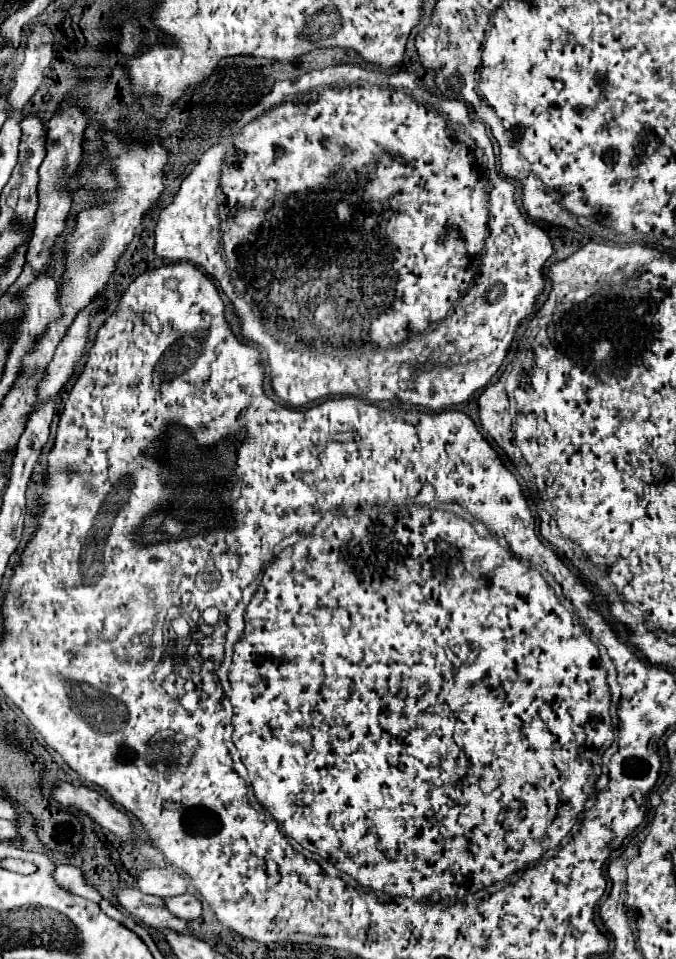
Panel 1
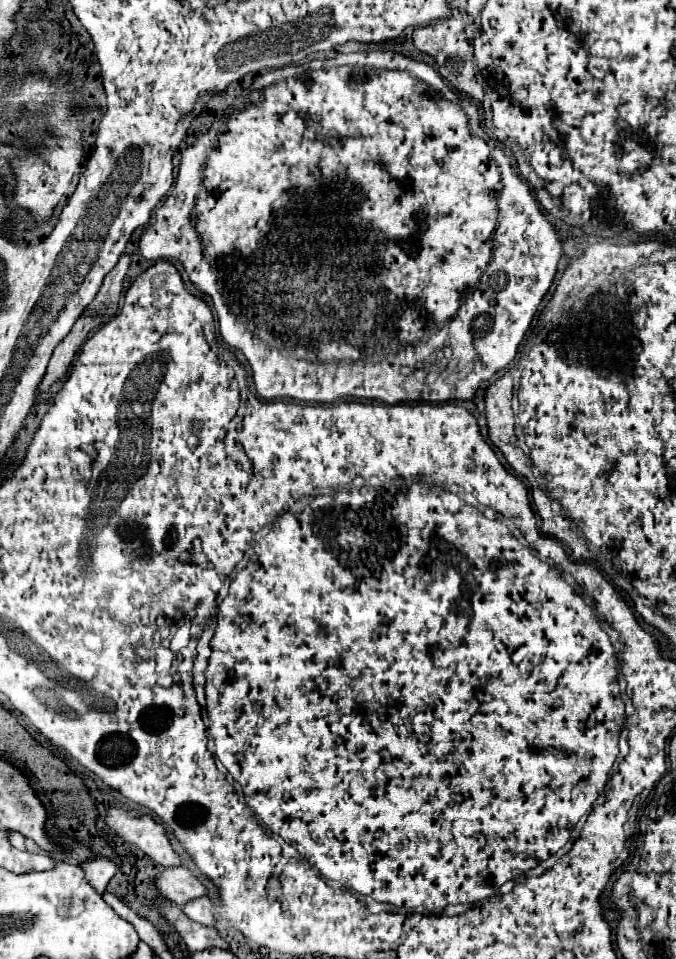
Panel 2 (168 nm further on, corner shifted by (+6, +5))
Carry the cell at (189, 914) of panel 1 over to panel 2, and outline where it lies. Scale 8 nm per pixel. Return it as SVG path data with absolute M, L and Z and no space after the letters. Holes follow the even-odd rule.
M202 896L202 898L196 898L196 900L190 900L188 904L184 904L182 912L192 918L194 922L200 922L204 926L214 926L214 916L212 916L212 902Z

